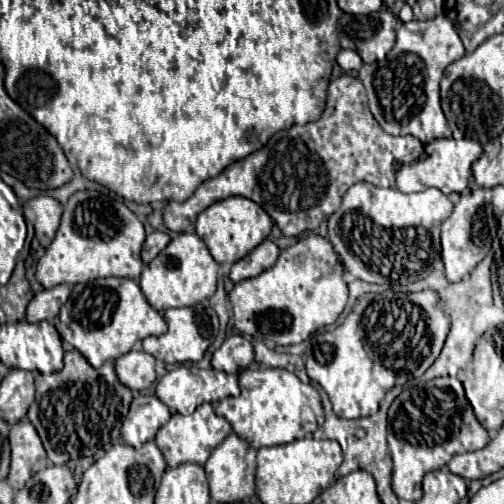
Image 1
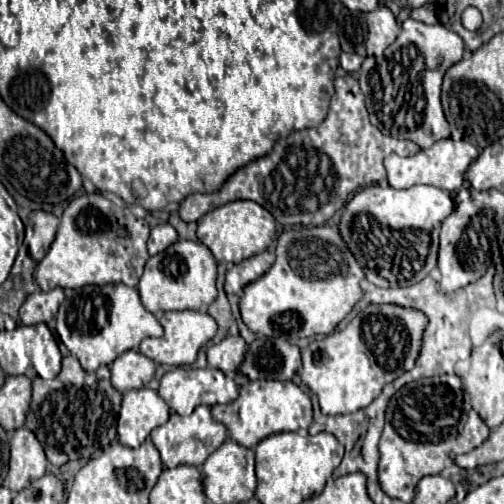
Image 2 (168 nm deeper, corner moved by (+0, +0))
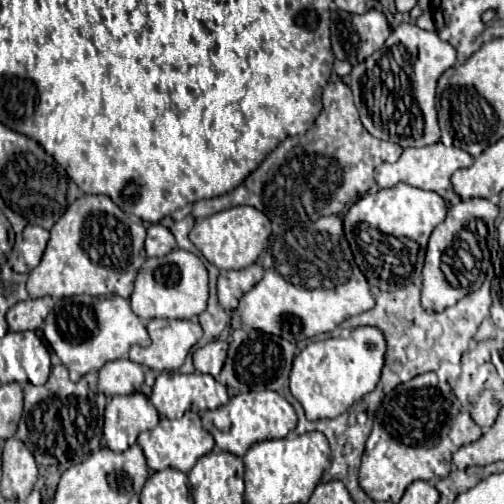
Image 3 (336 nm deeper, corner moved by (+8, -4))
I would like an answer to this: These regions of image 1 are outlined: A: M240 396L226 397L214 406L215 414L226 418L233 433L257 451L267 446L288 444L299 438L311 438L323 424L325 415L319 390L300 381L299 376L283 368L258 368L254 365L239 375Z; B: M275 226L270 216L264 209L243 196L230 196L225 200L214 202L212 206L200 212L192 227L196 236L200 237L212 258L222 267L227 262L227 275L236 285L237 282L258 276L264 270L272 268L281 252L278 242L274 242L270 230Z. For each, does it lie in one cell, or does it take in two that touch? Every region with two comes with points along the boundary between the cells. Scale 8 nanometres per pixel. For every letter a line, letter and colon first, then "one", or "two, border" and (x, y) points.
A: one
B: two, border (271, 237), (264, 239), (247, 254), (228, 266)

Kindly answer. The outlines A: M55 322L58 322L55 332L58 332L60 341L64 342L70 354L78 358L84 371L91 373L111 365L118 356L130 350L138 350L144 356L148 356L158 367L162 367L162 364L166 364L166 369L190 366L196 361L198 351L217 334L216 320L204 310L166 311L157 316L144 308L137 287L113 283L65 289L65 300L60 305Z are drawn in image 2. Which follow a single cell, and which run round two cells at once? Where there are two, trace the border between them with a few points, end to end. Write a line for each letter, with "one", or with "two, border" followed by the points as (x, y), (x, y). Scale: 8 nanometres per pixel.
A: two, border (158, 316), (163, 333), (160, 336), (146, 337), (138, 349)

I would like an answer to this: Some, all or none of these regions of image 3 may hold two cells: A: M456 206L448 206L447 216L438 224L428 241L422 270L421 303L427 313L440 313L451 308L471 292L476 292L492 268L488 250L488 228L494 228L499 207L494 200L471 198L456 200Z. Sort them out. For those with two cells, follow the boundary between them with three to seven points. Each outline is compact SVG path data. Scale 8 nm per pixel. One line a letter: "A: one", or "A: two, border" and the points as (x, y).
A: one

